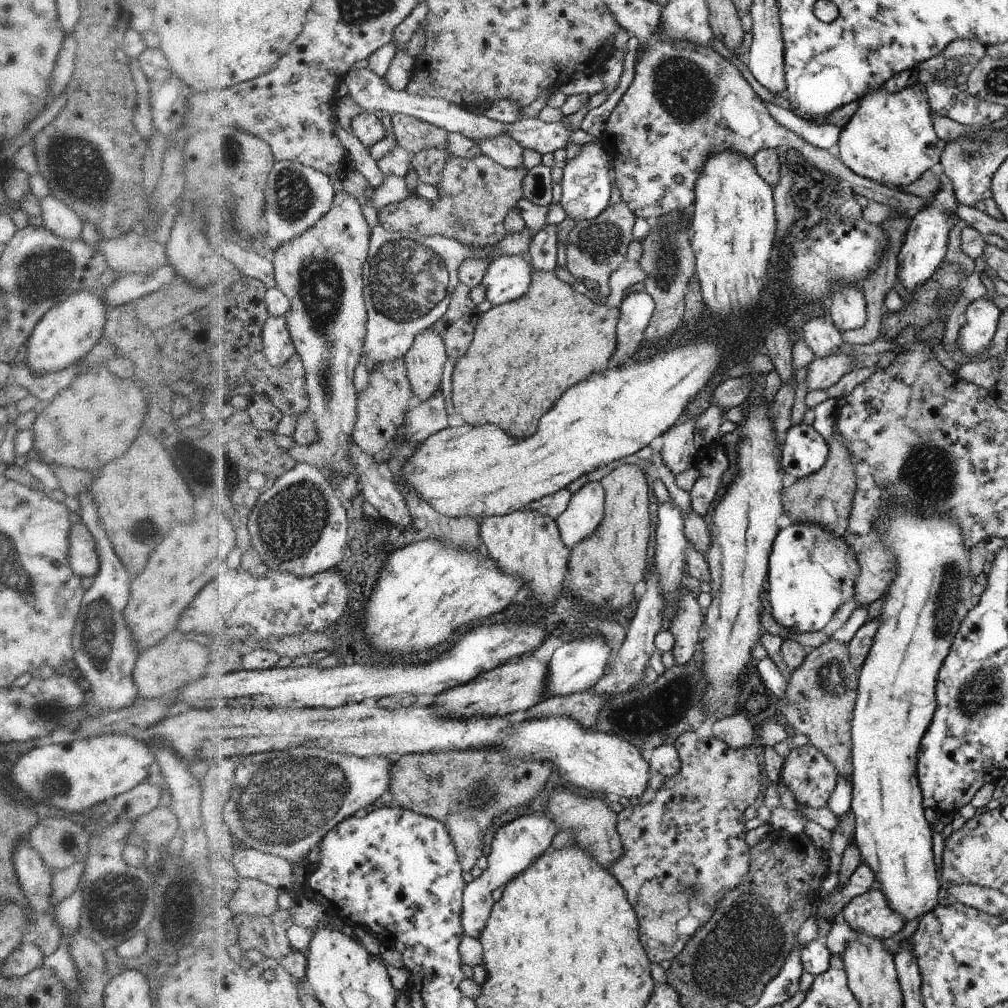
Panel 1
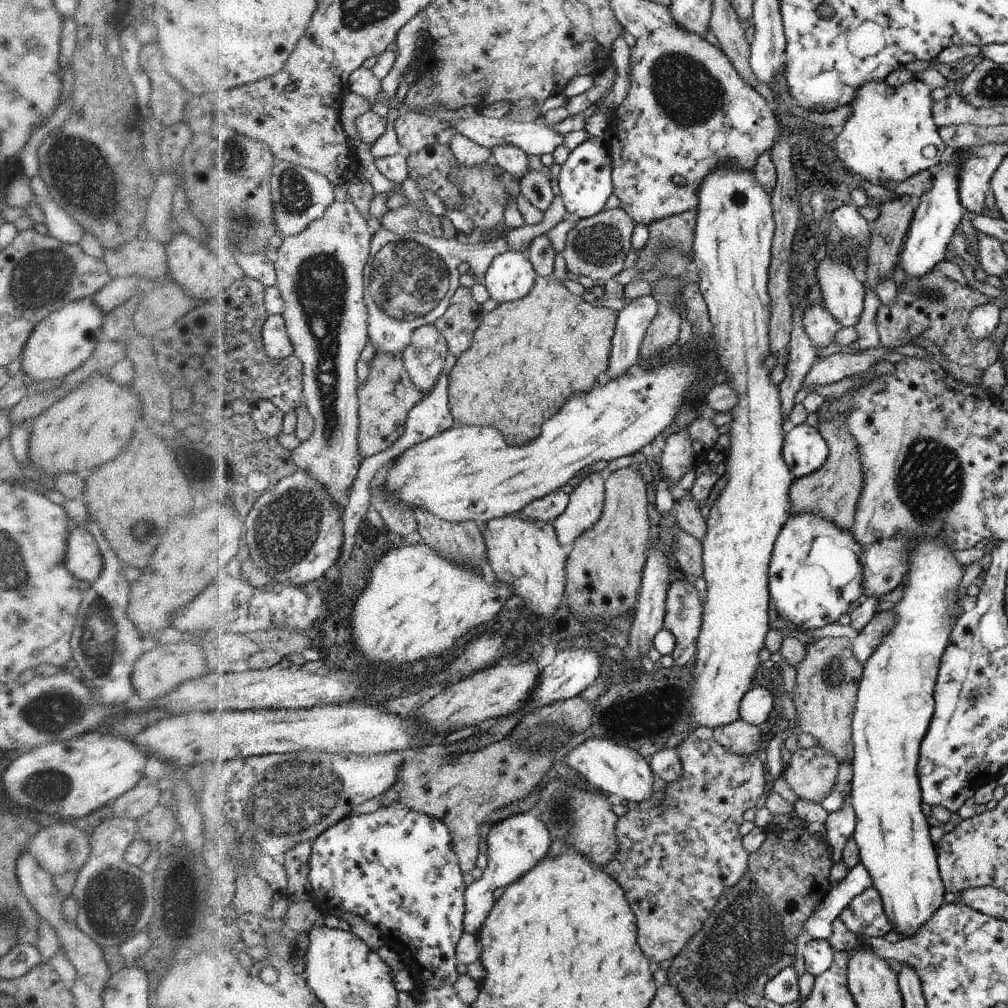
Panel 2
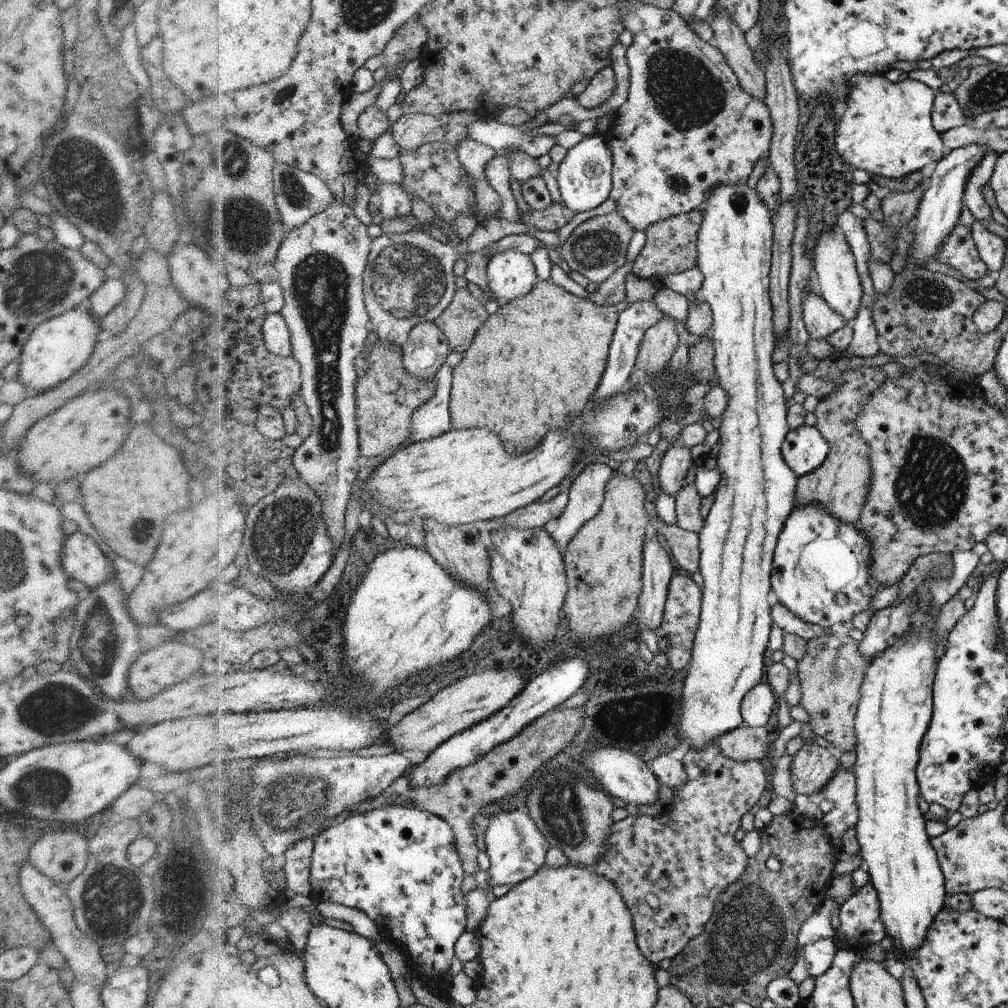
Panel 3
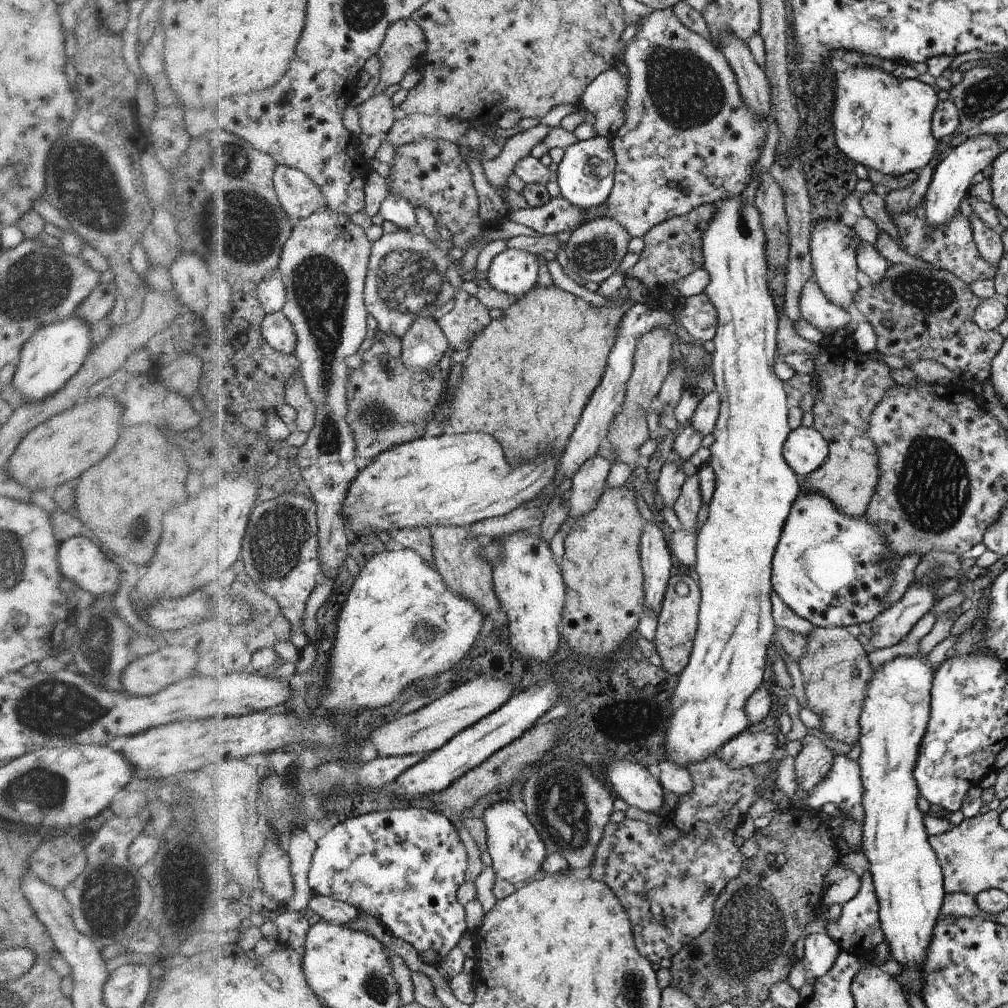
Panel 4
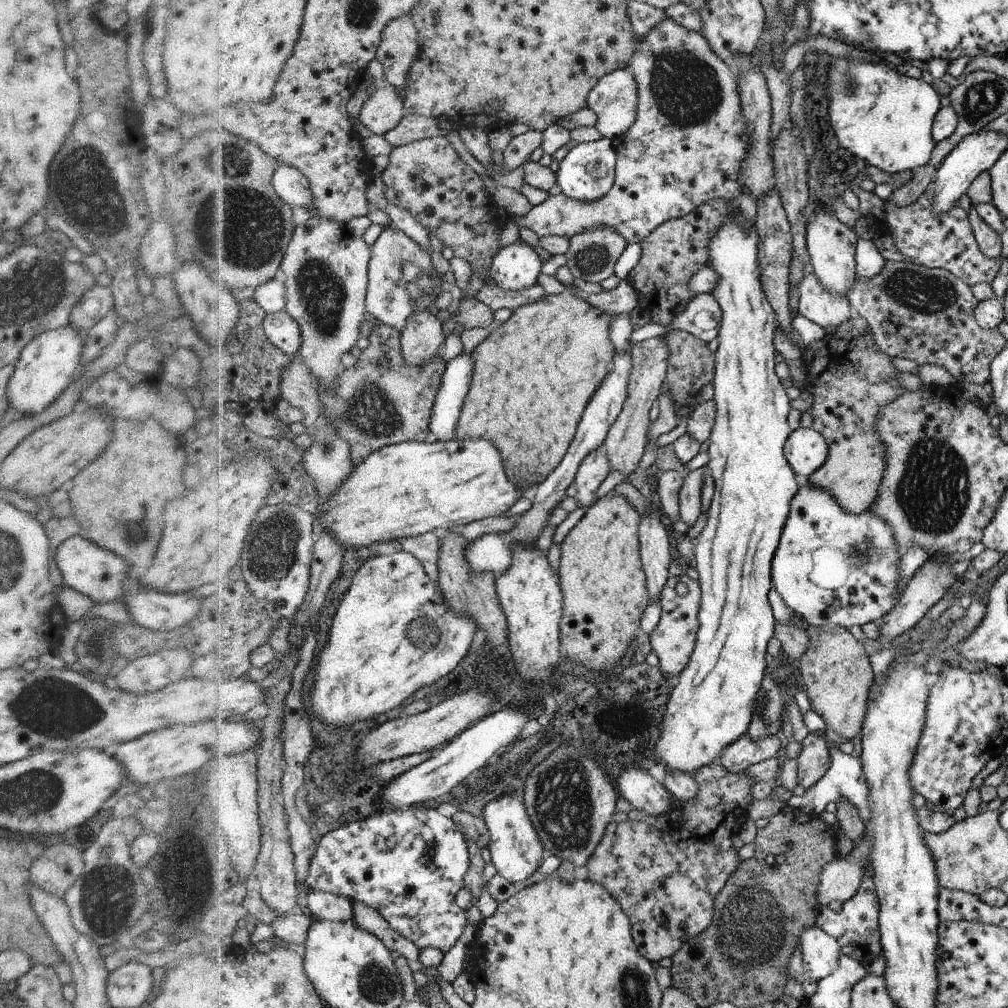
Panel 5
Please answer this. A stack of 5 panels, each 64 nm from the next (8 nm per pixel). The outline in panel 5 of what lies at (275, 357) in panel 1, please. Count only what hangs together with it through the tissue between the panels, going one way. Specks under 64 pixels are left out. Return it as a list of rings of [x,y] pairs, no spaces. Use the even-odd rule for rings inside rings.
[[[287,310],[269,314],[265,329],[270,340],[288,355],[296,355],[305,343],[301,322]]]

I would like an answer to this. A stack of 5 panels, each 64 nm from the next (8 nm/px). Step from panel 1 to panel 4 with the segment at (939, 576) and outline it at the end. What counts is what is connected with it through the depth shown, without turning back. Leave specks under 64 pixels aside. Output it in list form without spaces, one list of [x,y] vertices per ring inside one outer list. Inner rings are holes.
[[[917,655],[896,657],[879,670],[874,671],[874,678],[867,687],[867,698],[862,709],[860,720],[862,730],[859,739],[861,754],[857,760],[861,768],[861,781],[864,787],[865,817],[861,820],[863,824],[862,851],[870,862],[869,871],[877,893],[879,921],[885,942],[888,943],[891,959],[896,960],[901,966],[901,973],[894,978],[901,984],[907,1000],[910,1000],[912,996],[924,1000],[923,993],[927,984],[925,961],[933,942],[933,930],[941,915],[941,906],[946,893],[940,861],[936,858],[937,853],[932,850],[933,845],[928,844],[928,834],[924,830],[922,814],[916,806],[919,788],[916,788],[913,770],[917,764],[918,748],[921,748],[920,740],[924,738],[929,724],[931,688],[934,678],[934,670],[931,668],[928,656],[918,659]]]

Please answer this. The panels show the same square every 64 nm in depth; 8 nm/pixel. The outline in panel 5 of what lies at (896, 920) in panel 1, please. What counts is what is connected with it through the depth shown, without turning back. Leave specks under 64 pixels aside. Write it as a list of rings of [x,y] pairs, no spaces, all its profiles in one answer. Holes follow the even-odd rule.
[[[864,876],[858,892],[842,903],[840,912],[832,911],[828,906],[821,908],[820,915],[817,918],[817,926],[825,929],[830,936],[833,936],[840,942],[841,954],[854,957],[859,960],[862,966],[870,966],[873,960],[881,951],[881,932],[880,932],[880,900],[877,896],[876,886],[873,879]],[[867,950],[871,955],[871,959],[863,960],[861,953]]]

